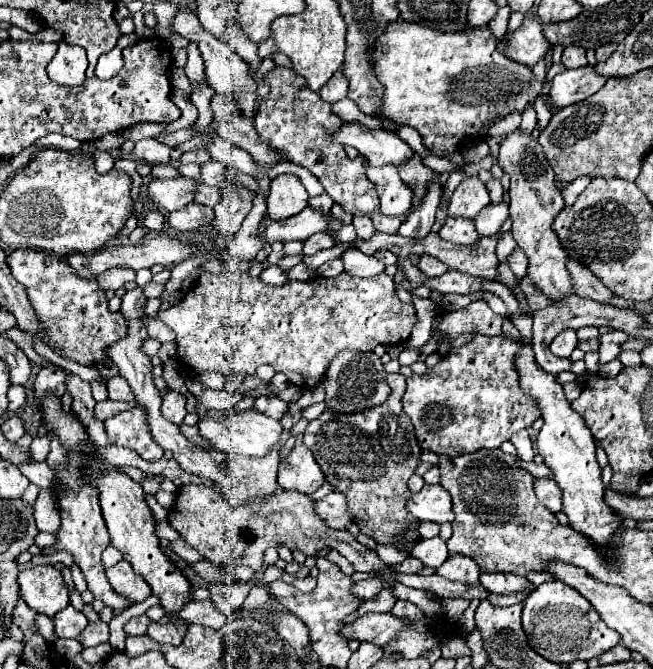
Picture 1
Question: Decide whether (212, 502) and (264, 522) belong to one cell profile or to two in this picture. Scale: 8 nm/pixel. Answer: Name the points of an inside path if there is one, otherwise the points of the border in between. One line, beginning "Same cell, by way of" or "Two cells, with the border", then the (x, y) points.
Same cell, by way of (236, 517)

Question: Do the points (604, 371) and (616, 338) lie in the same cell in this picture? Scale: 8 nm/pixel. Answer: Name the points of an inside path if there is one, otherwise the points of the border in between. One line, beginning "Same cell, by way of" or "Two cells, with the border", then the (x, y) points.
Two cells, with the border (600, 366), (606, 365), (606, 363), (609, 363), (614, 359), (620, 358)

